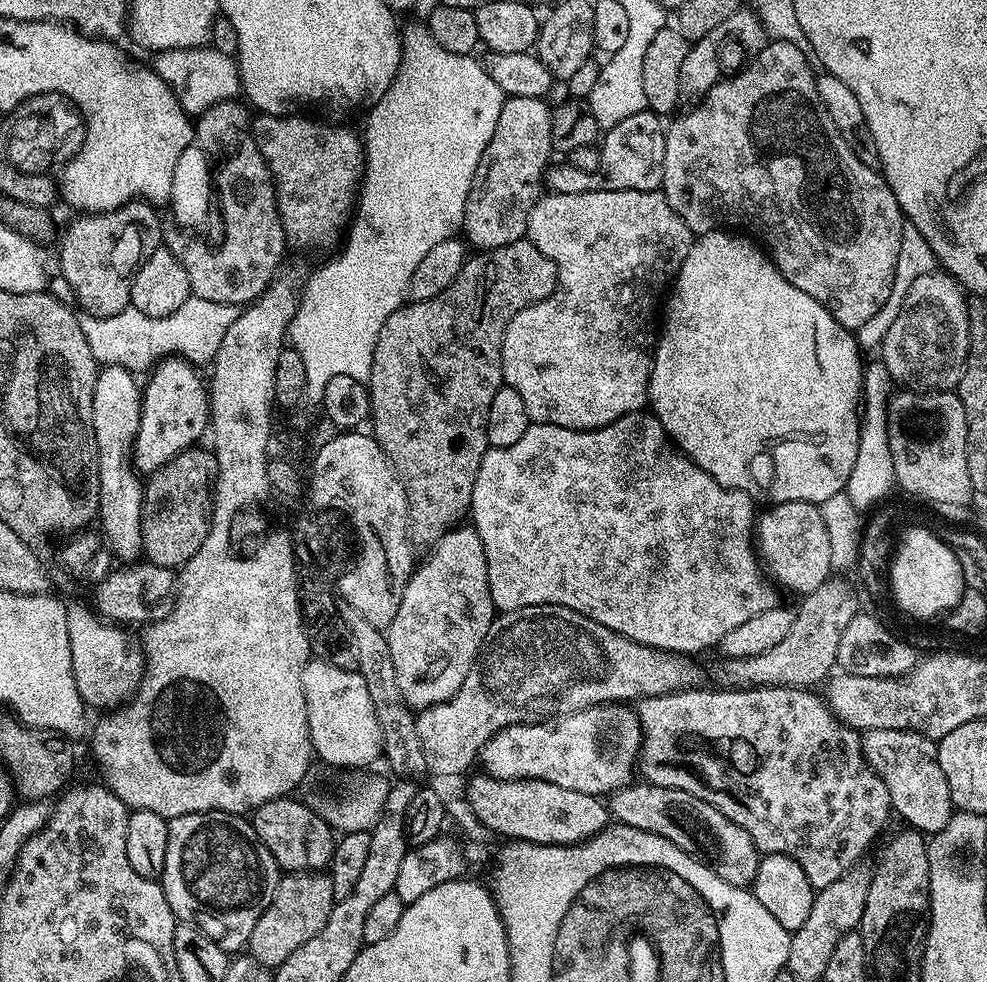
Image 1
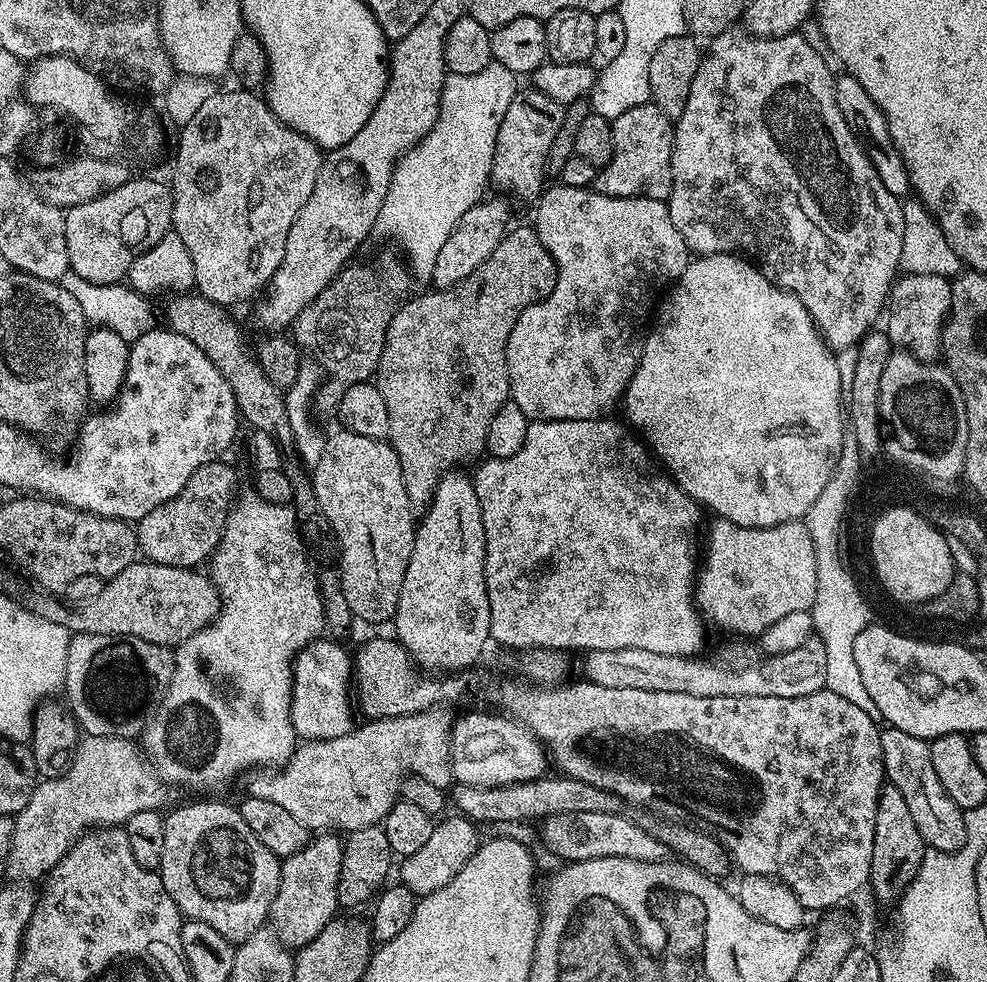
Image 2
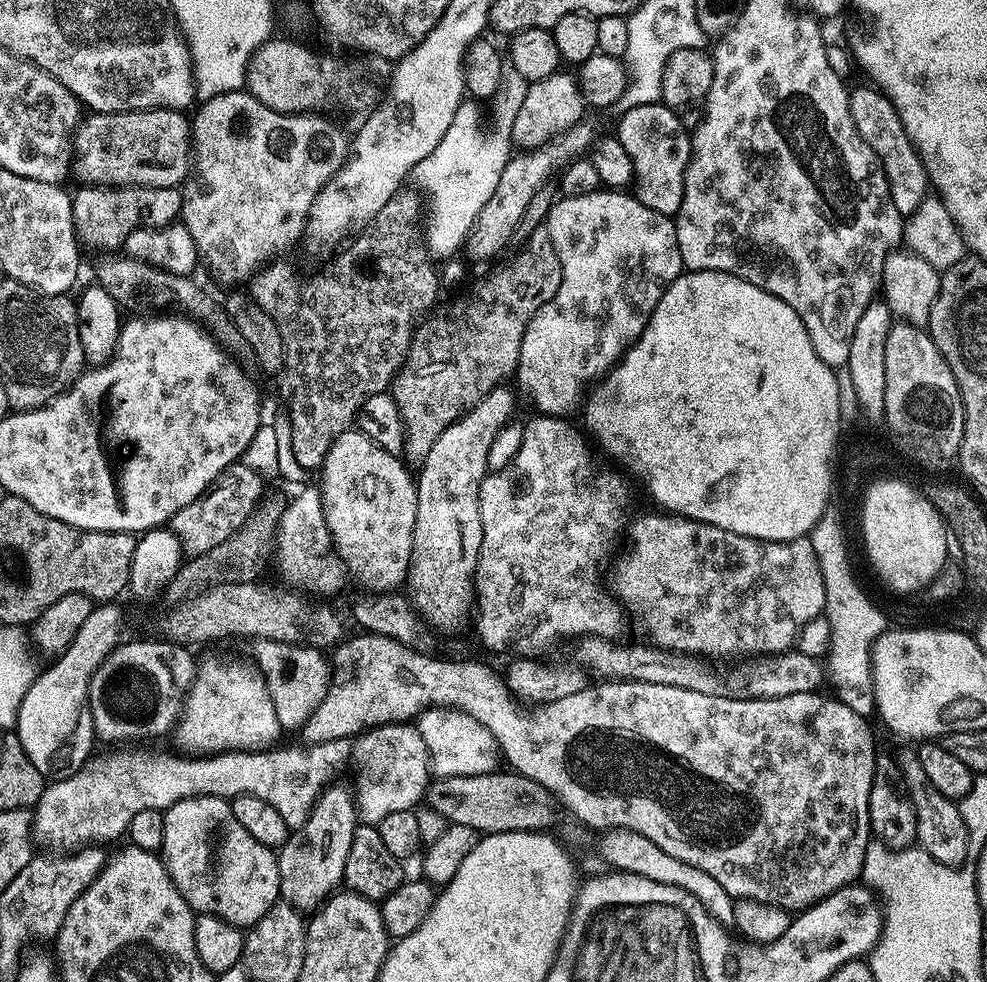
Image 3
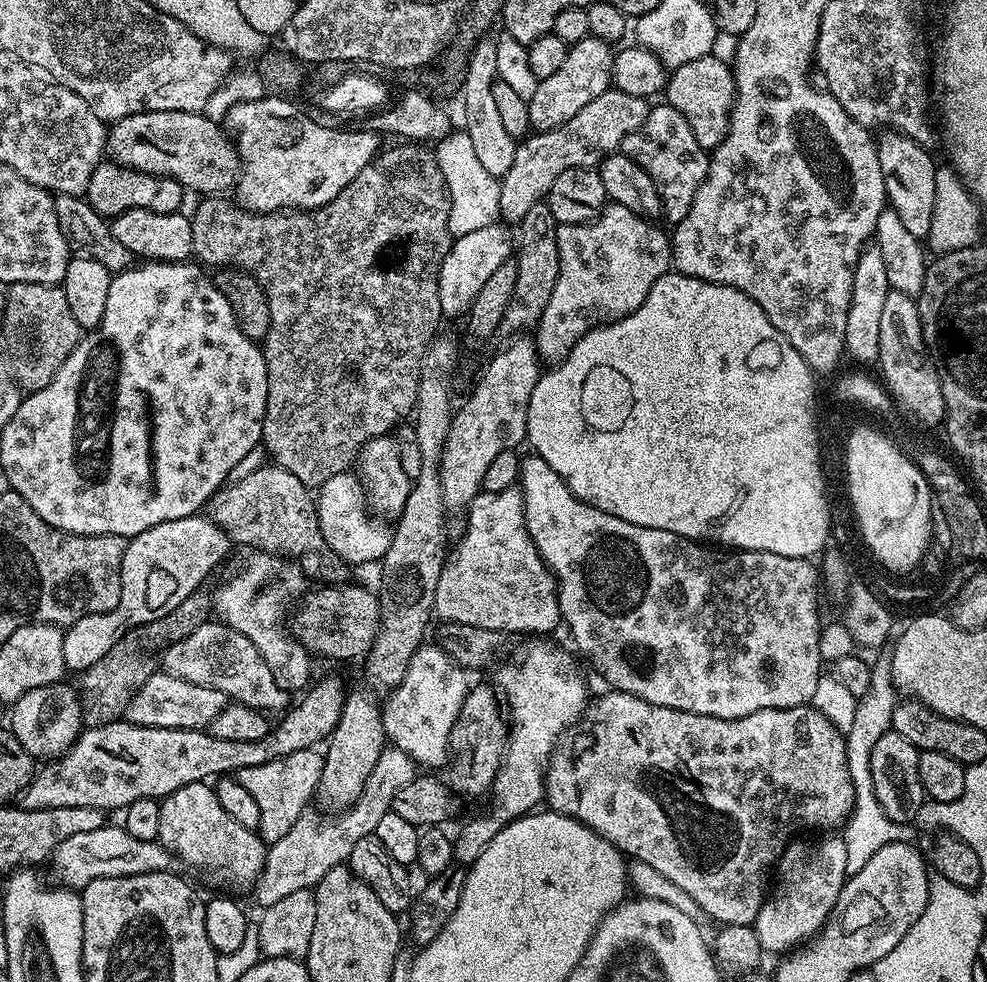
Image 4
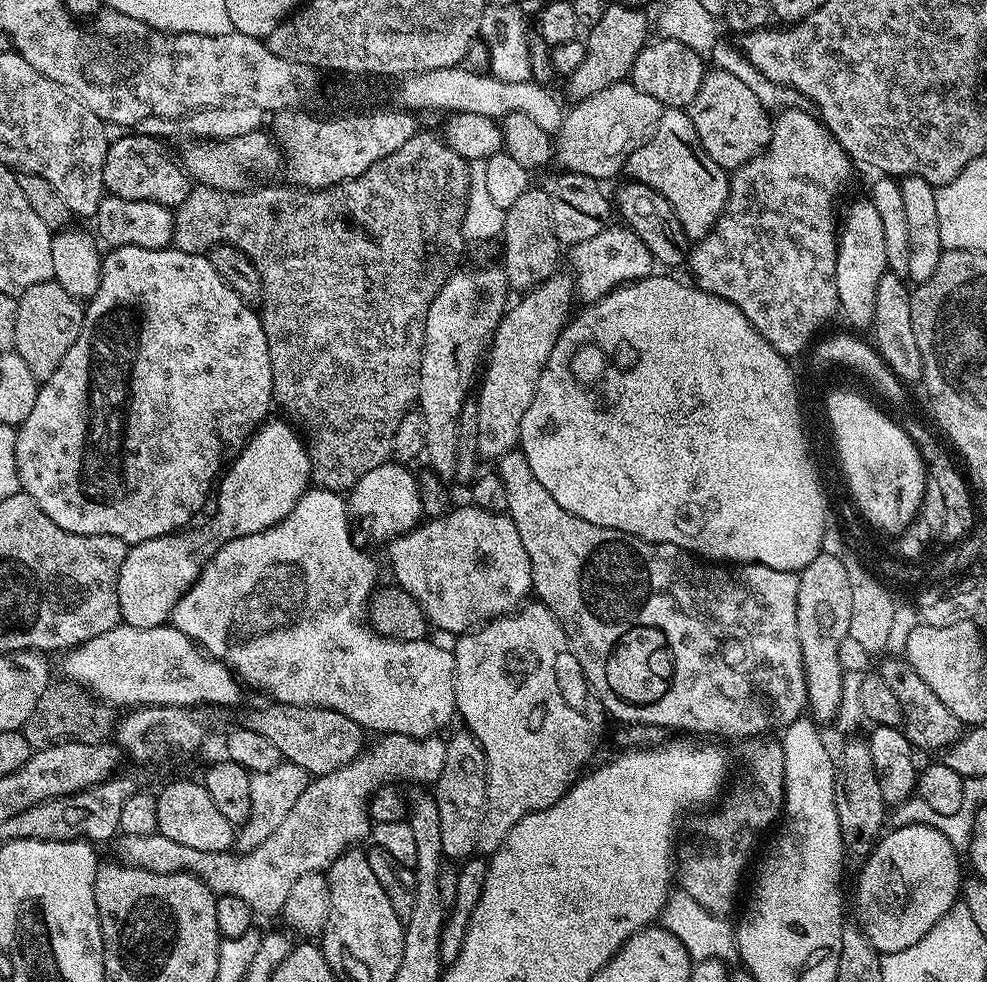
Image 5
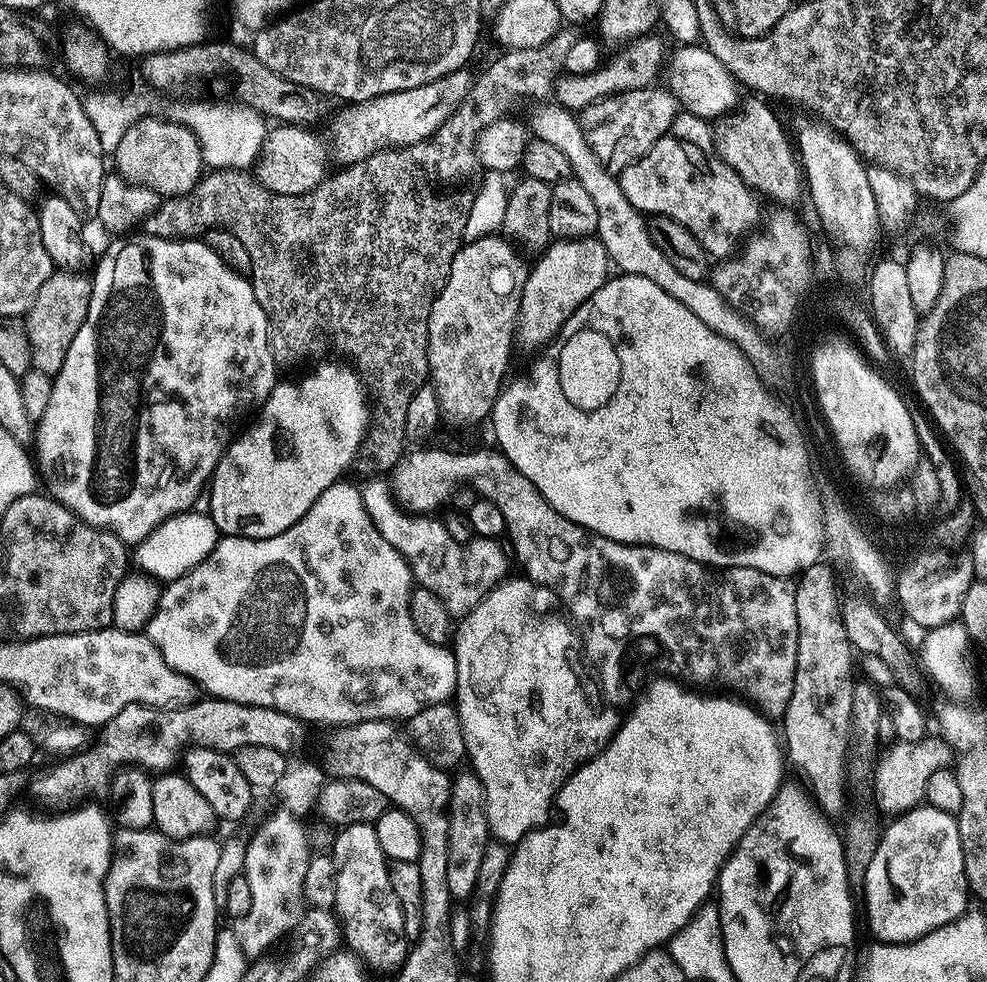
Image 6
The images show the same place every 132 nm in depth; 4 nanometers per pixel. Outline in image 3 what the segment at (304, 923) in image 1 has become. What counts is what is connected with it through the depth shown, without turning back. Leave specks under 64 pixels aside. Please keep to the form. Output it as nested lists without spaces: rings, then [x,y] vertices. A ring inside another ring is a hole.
[[[329,783],[316,797],[304,825],[295,829],[278,850],[276,861],[283,903],[291,904],[301,914],[312,914],[341,887],[346,854],[350,854],[350,842],[354,842],[357,823],[358,809],[353,789]]]

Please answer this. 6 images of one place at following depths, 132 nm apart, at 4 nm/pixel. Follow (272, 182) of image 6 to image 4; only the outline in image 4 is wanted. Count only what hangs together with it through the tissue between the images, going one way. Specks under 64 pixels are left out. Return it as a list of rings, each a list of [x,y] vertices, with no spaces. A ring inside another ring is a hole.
[[[158,110],[130,114],[107,129],[106,152],[115,163],[127,168],[174,178],[189,193],[227,193],[240,175],[240,156],[233,137],[204,112]]]

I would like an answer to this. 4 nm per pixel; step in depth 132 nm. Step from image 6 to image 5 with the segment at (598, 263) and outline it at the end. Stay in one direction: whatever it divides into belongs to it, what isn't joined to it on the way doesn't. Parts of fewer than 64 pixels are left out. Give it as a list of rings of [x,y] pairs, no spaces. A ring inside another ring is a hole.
[[[558,270],[537,287],[527,289],[521,295],[524,297],[517,304],[515,301],[500,320],[500,329],[494,334],[492,346],[486,353],[488,361],[483,365],[475,397],[476,448],[484,456],[499,458],[517,447],[524,409],[530,406],[540,370],[546,366],[548,352],[554,350],[560,332],[573,311],[574,280],[565,272]]]

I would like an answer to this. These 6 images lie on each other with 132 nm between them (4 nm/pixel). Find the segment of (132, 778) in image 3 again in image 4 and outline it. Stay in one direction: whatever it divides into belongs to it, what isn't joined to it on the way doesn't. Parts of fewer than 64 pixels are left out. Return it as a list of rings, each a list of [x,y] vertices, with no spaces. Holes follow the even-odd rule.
[[[303,748],[294,754],[262,762],[262,766],[246,766],[246,770],[235,773],[235,780],[246,786],[247,792],[258,805],[260,826],[258,835],[265,845],[278,842],[298,822],[298,818],[313,803],[316,787],[322,778],[323,755],[316,748]]]

